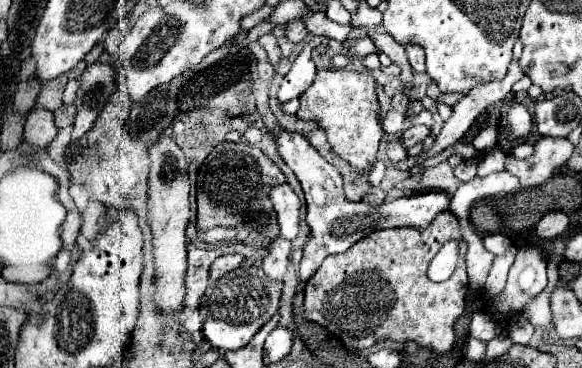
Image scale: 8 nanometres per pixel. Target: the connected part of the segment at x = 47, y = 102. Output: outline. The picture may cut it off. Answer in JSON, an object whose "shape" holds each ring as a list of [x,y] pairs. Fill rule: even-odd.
{"shape":[[[67,75],[63,77],[57,77],[55,81],[49,81],[41,87],[39,91],[39,97],[37,97],[37,107],[41,109],[47,109],[51,113],[55,113],[55,109],[59,109],[61,105],[61,95],[63,95],[63,89],[67,85]]]}

